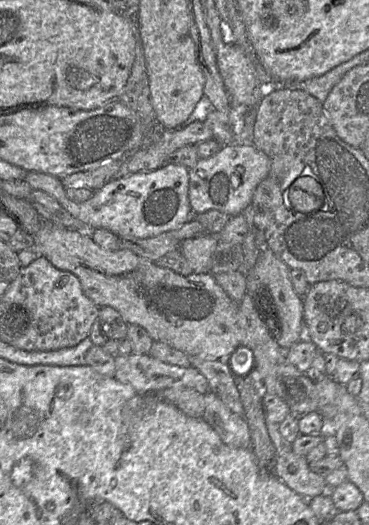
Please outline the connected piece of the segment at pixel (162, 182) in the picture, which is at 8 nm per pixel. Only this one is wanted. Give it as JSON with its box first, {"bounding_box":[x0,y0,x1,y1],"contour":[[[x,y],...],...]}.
{"bounding_box":[24,164,191,238],"contour":[[[164,164],[153,171],[142,171],[104,185],[87,201],[77,203],[66,195],[61,179],[41,172],[28,172],[24,181],[33,190],[41,190],[55,198],[72,216],[91,229],[107,229],[118,238],[150,238],[173,231],[191,219],[189,203],[189,169],[182,165]]]}

